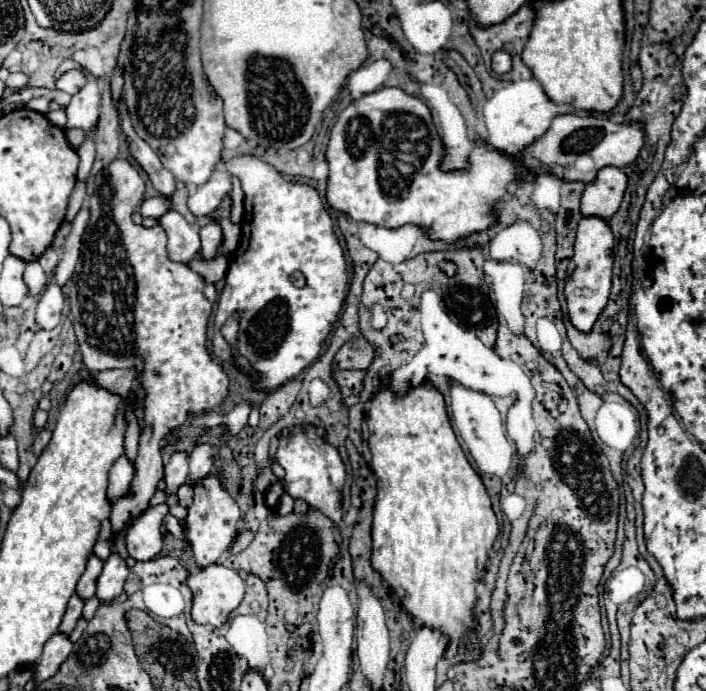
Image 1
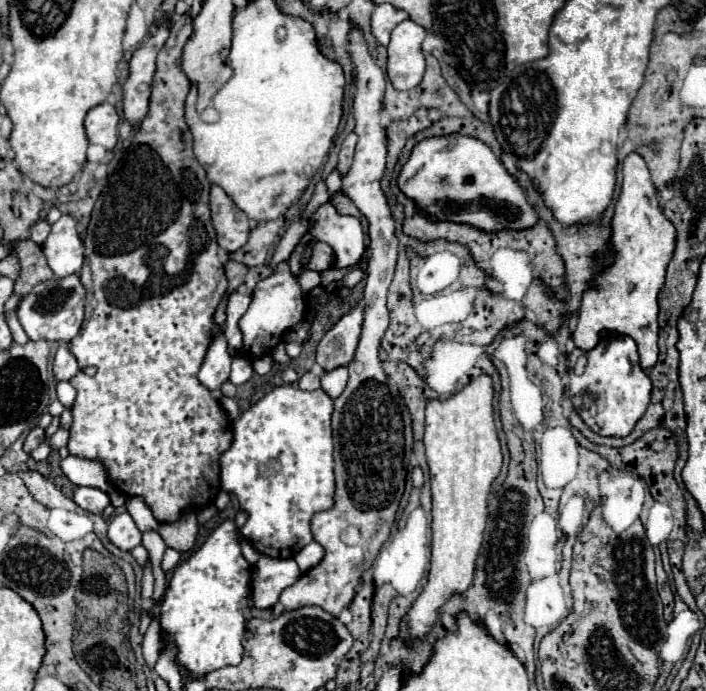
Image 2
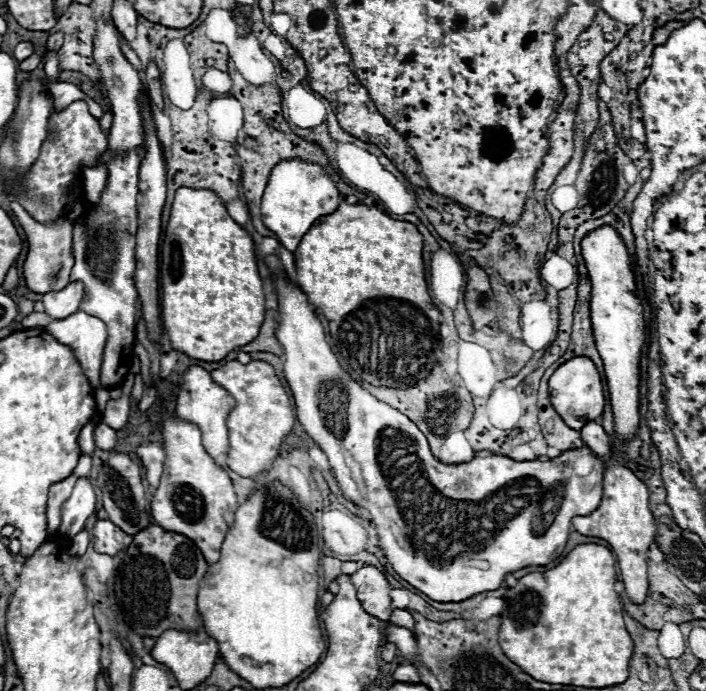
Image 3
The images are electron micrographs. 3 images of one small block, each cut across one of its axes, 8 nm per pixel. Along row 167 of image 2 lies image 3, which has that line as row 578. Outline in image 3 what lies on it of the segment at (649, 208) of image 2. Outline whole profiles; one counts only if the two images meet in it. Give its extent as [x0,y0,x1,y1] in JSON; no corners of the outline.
[572,422,656,602]

